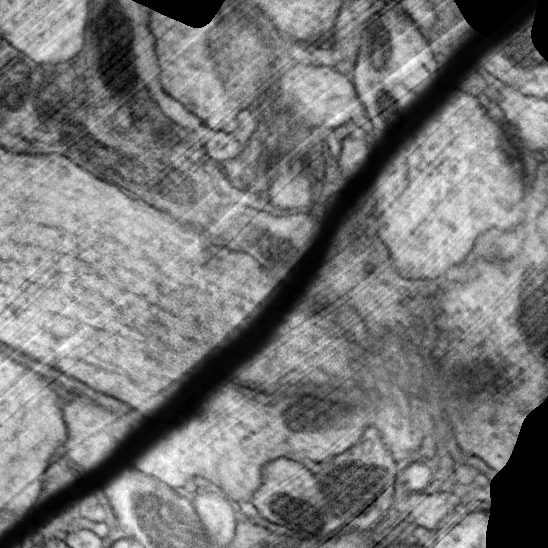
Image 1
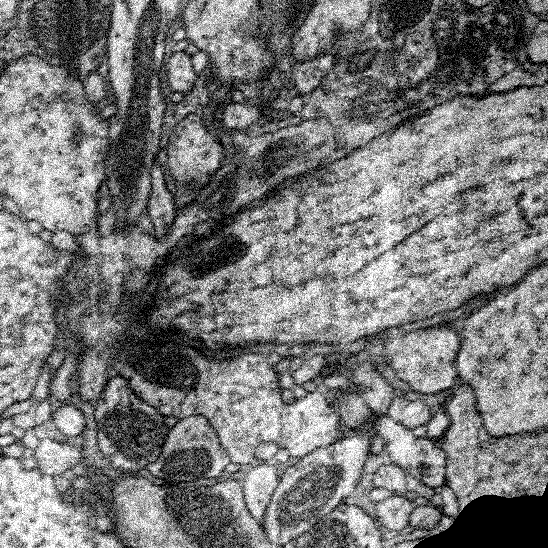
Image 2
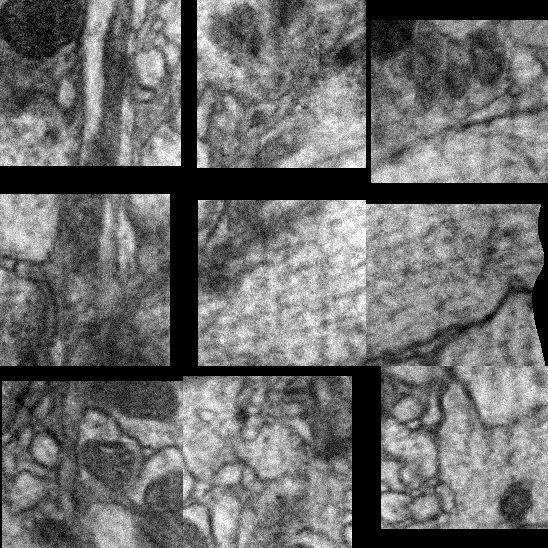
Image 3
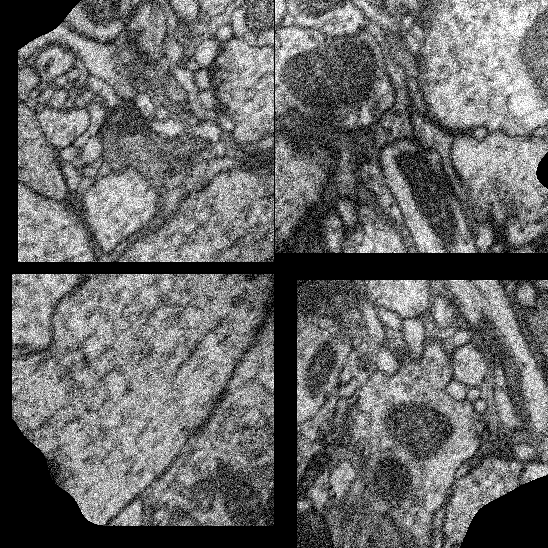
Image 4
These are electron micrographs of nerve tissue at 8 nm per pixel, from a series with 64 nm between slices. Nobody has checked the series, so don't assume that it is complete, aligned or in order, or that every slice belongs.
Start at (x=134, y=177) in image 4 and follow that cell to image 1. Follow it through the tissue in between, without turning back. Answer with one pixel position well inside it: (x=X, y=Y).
(x=97, y=446)

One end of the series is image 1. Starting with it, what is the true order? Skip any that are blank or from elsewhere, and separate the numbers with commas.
1, 2, 3, 4

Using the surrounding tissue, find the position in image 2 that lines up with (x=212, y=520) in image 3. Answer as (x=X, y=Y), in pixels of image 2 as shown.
(x=246, y=494)

